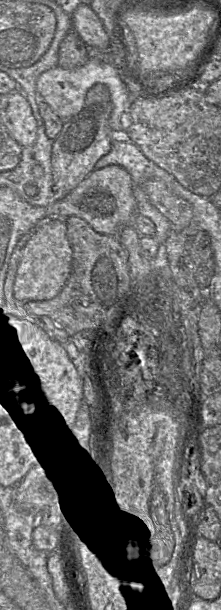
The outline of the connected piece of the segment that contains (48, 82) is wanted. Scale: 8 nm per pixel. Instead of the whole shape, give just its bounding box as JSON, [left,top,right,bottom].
[36,57,129,131]

